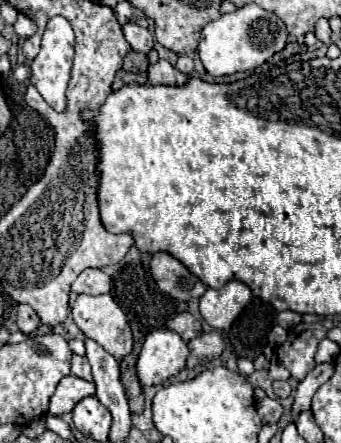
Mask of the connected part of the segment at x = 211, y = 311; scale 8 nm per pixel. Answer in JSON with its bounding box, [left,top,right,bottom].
[200,280,252,330]

